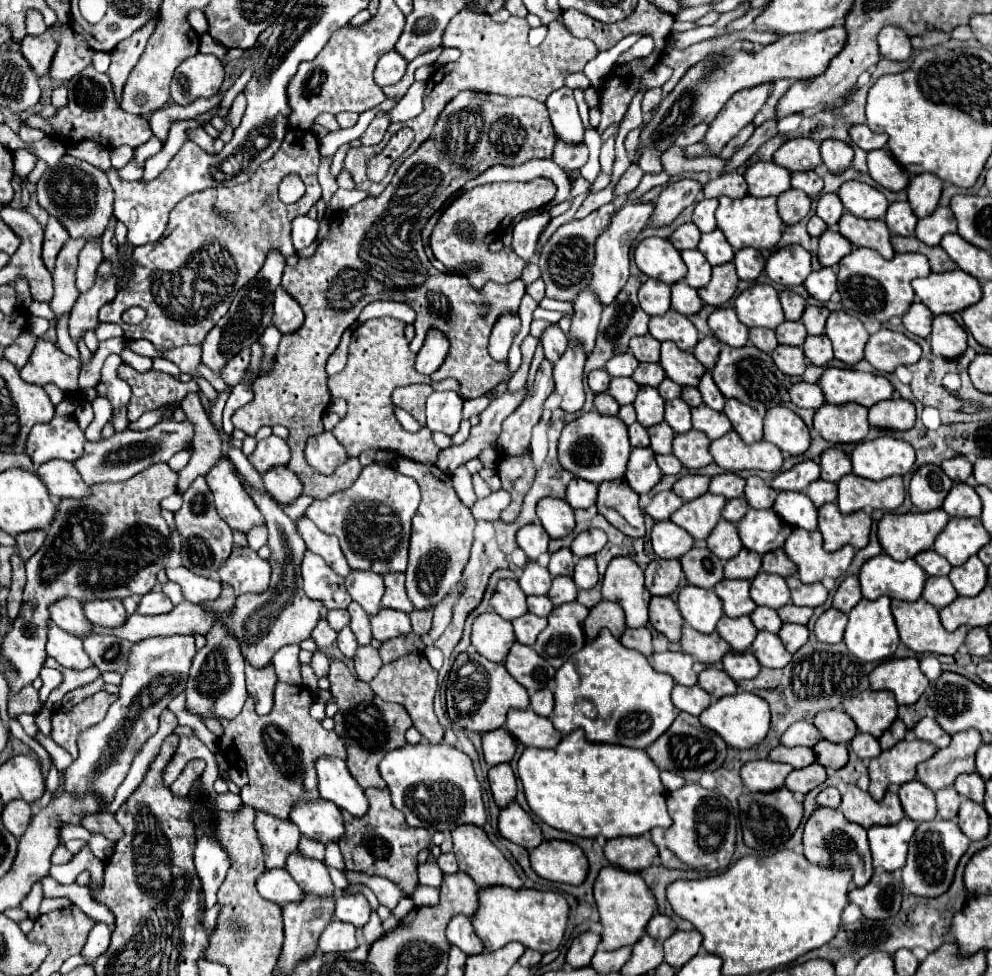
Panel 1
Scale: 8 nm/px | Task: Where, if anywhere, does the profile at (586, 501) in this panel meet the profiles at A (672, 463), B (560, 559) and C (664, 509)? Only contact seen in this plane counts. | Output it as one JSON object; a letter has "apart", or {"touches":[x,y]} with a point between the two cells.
{"A":"apart","B":"apart","C":"apart"}

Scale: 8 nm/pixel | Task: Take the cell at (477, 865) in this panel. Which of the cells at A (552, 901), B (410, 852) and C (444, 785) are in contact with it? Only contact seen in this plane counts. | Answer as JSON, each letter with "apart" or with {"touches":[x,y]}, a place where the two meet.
{"A":{"touches":[501,885]},"B":"apart","C":{"touches":[466,823]}}

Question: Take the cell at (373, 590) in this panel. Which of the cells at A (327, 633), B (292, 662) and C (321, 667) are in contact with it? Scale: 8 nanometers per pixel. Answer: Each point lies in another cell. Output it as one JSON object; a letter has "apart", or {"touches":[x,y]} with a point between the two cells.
{"A":"apart","B":"apart","C":"apart"}

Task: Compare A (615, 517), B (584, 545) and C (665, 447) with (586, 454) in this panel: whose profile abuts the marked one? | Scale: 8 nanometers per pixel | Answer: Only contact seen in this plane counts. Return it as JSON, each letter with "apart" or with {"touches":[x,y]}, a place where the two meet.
{"A":{"touches":[611,479]},"B":"apart","C":"apart"}

